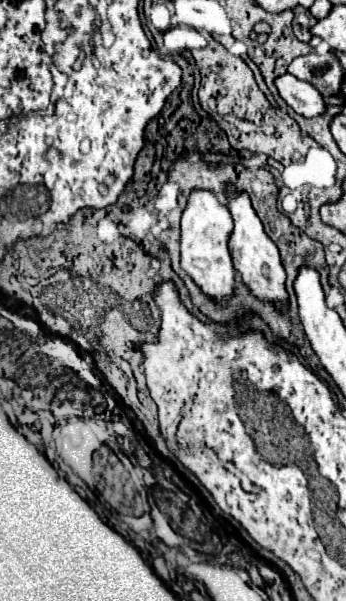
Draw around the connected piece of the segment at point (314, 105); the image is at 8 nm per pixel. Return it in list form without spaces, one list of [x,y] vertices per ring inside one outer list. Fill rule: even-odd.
[[[284,73],[274,79],[274,85],[280,93],[280,97],[298,113],[304,117],[316,117],[324,111],[326,103],[320,95],[320,91],[308,81],[300,81],[298,77],[292,77],[290,73]]]

